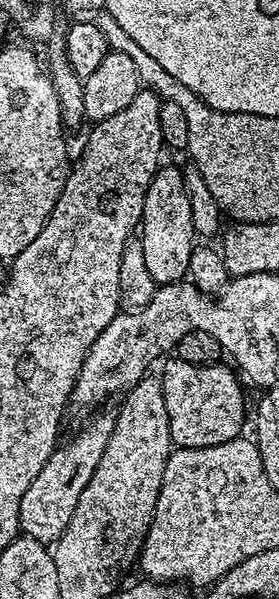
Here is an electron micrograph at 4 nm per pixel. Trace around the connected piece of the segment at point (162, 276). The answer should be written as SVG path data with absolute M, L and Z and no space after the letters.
M159 167L158 173L152 178L148 194L144 194L140 239L144 250L144 263L148 266L148 274L154 279L155 285L176 283L187 275L190 255L196 246L196 233L181 167Z

